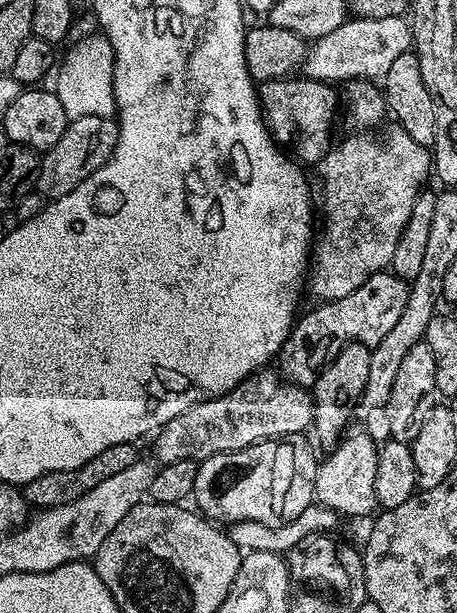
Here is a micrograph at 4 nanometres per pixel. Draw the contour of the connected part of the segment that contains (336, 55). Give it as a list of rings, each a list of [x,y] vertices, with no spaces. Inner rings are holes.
[[[405,17],[346,19],[339,27],[335,27],[335,31],[316,38],[308,46],[303,58],[303,73],[306,78],[322,83],[345,83],[350,79],[381,79],[391,67],[391,63],[395,63],[399,55],[410,52],[412,45],[413,31]]]

